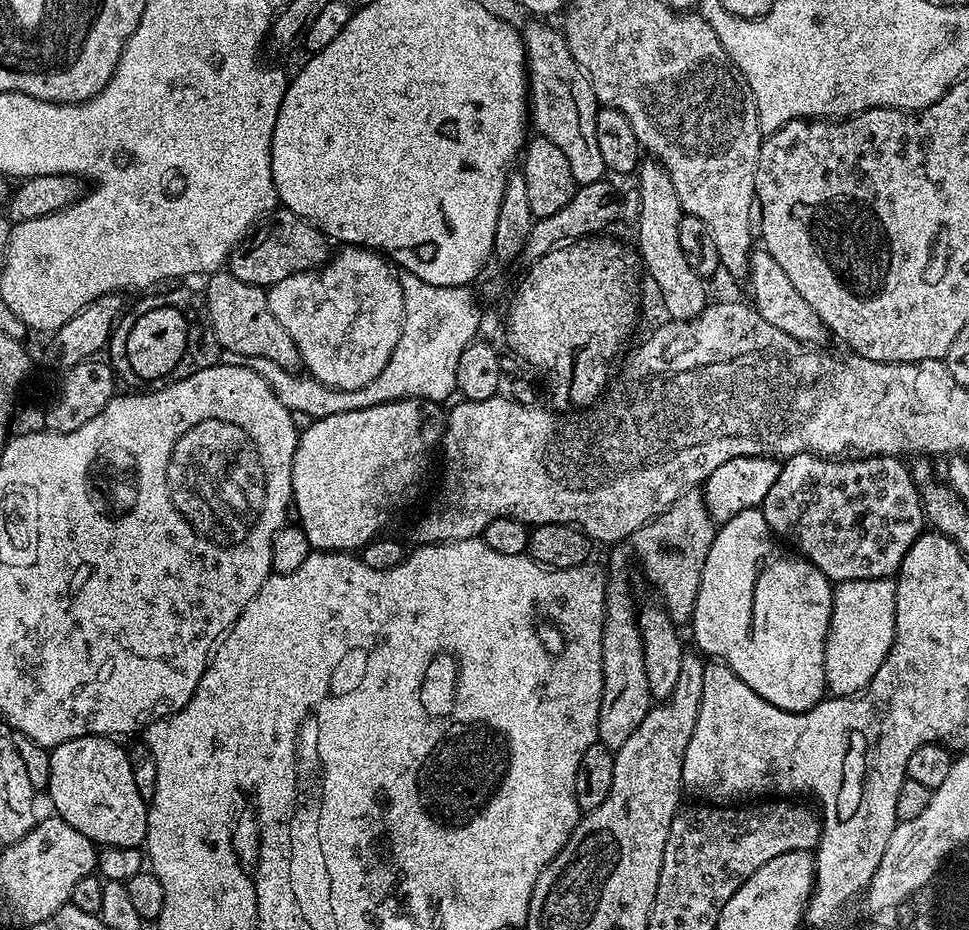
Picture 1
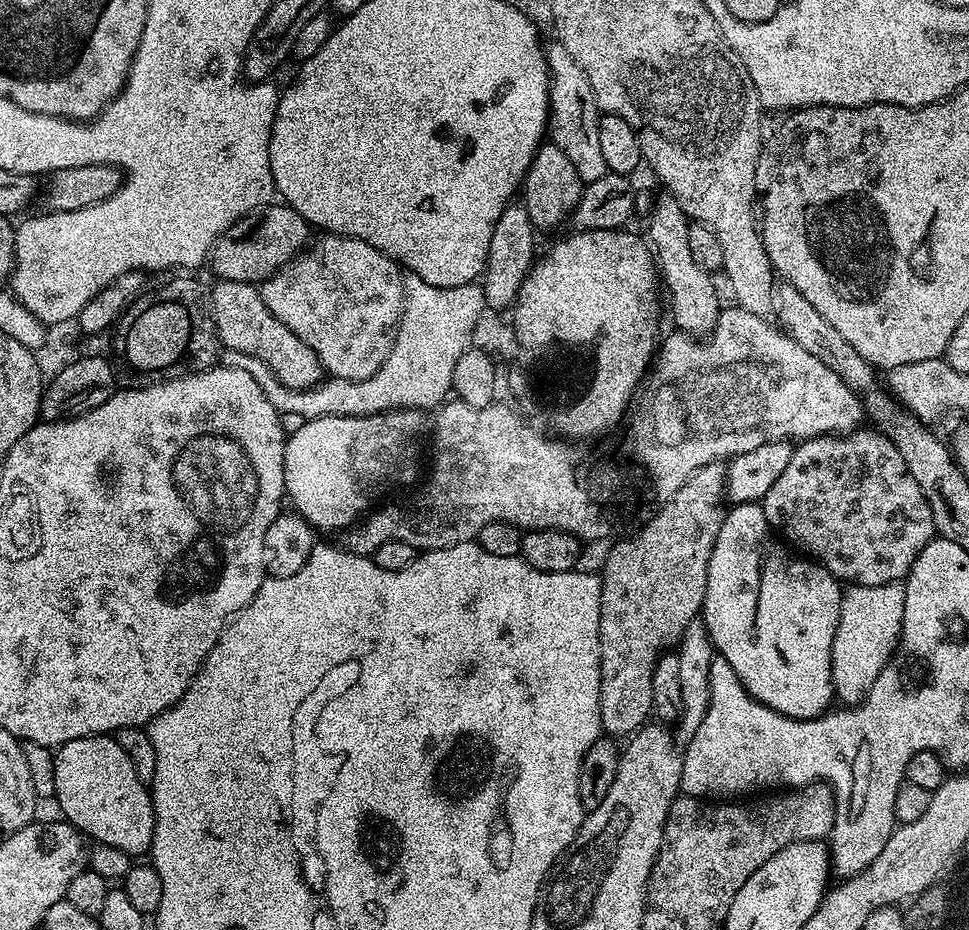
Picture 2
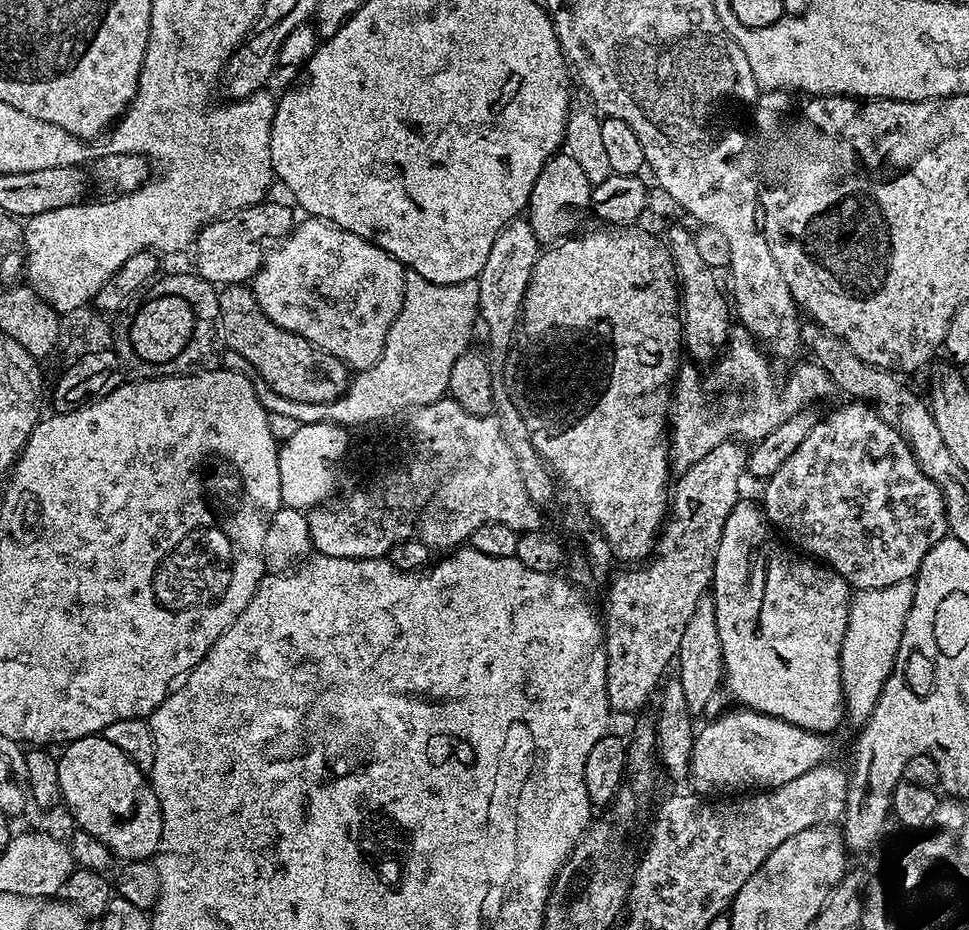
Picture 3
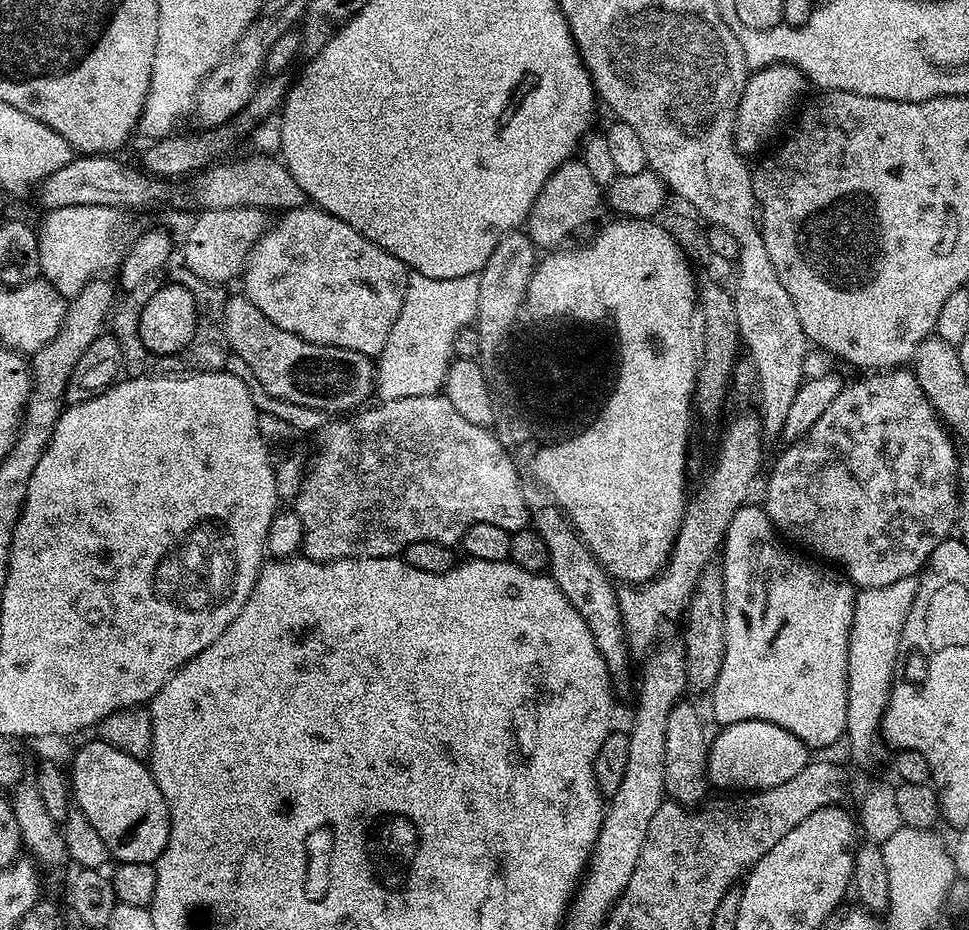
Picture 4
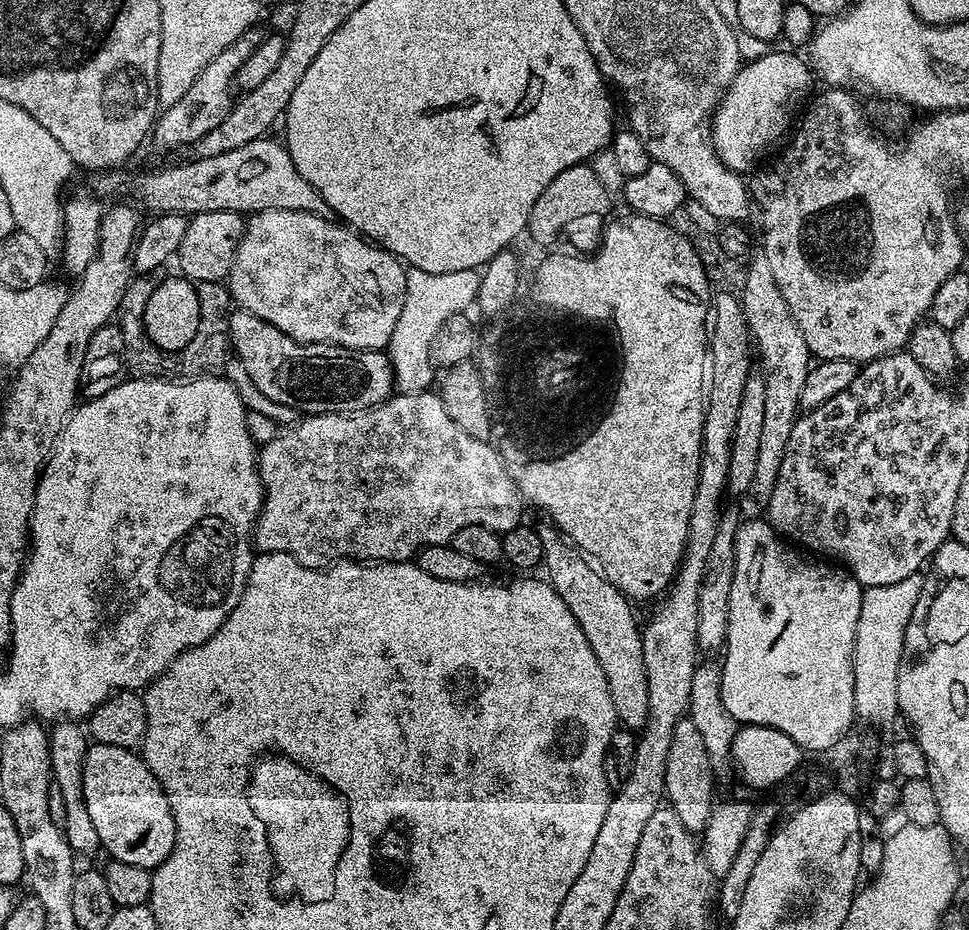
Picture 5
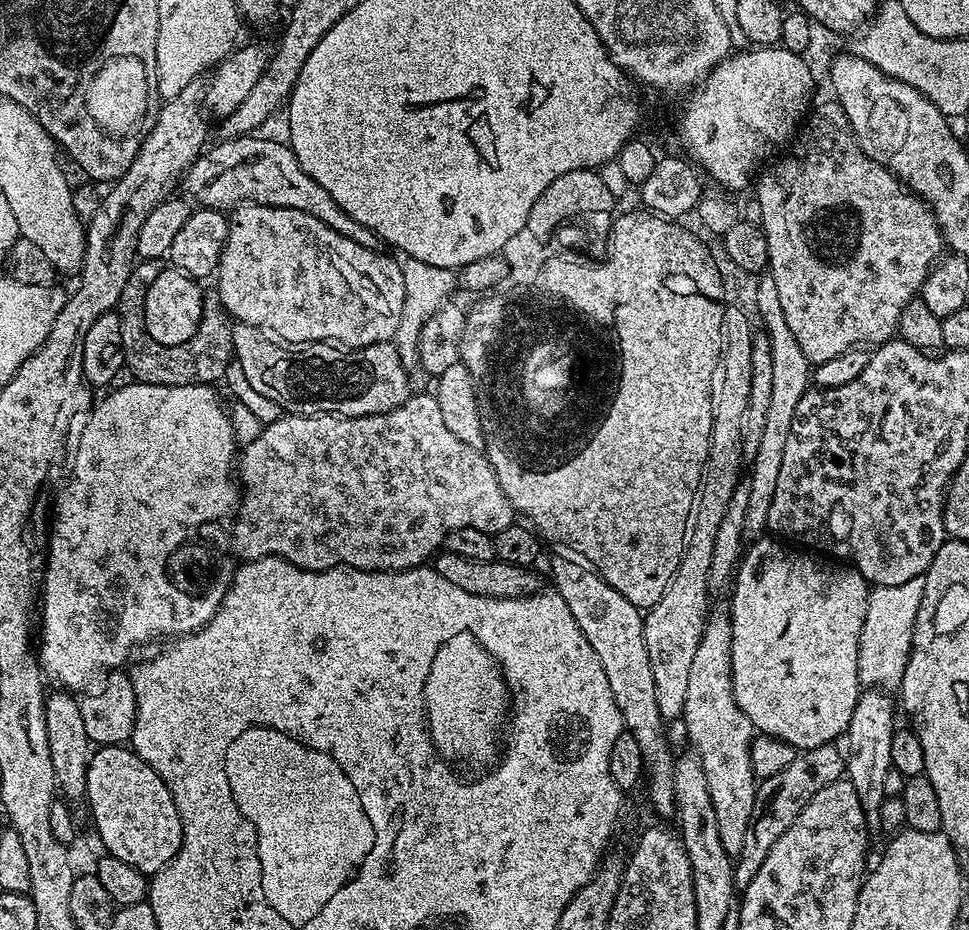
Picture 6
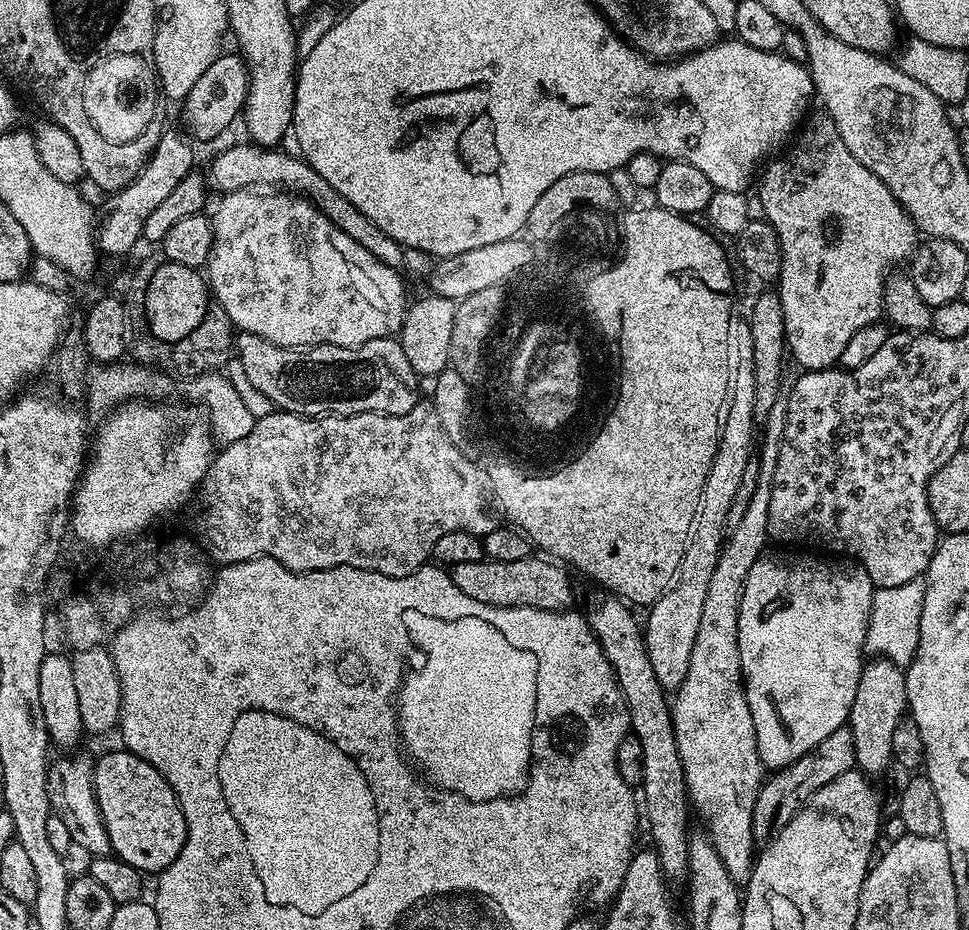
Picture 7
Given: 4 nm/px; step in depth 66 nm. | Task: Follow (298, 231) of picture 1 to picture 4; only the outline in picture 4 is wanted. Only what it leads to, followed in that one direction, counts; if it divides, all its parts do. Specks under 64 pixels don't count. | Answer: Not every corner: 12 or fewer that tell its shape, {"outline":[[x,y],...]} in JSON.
{"outline":[[206,208],[182,264],[206,282],[243,273],[268,231],[263,208]]}

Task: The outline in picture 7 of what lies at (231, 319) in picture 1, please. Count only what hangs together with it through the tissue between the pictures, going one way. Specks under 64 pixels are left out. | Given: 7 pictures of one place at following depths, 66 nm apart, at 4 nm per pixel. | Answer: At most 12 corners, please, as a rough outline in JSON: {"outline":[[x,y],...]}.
{"outline":[[240,332],[234,352],[299,416],[414,410],[399,339],[293,350]]}

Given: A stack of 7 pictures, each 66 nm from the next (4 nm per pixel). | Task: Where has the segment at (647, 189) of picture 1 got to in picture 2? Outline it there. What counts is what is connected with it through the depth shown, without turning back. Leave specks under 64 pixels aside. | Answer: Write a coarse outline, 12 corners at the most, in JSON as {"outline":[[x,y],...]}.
{"outline":[[661,194],[648,220],[675,327],[707,337],[722,311],[690,250],[690,221]]}

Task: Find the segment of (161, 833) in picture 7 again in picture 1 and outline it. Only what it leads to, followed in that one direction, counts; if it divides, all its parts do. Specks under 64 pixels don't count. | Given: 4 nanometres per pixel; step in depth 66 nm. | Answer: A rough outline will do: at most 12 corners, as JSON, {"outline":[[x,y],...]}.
{"outline":[[128,748],[51,749],[51,811],[97,846],[140,848],[148,804]]}

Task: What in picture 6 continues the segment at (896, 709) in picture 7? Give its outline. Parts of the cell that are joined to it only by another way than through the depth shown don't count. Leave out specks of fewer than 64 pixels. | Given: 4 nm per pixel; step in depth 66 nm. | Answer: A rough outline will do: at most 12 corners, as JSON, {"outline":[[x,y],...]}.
{"outline":[[861,691],[846,733],[846,778],[868,834],[884,832],[898,704]]}

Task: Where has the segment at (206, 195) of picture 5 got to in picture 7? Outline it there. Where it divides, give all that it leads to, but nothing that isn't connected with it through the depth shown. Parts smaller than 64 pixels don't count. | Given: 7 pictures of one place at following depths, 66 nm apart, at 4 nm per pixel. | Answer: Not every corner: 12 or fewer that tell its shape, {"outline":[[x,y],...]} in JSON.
{"outline":[[243,143],[206,179],[302,196],[366,254],[397,270],[404,248],[303,158]]}

